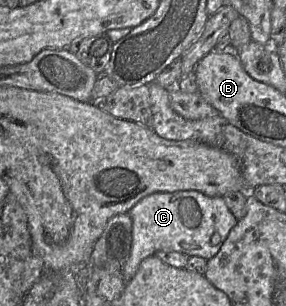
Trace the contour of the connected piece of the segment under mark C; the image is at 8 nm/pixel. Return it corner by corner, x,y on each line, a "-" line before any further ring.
196,190
156,192
139,200
128,212
132,221
132,244
123,267
125,283
135,275
140,263
158,251
173,251
185,256
214,257
238,219
222,197
210,197

